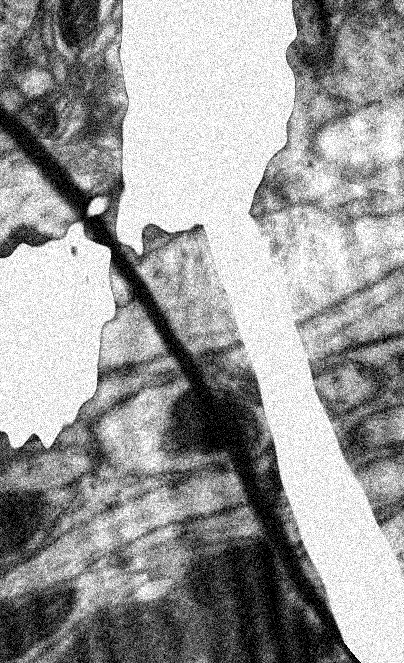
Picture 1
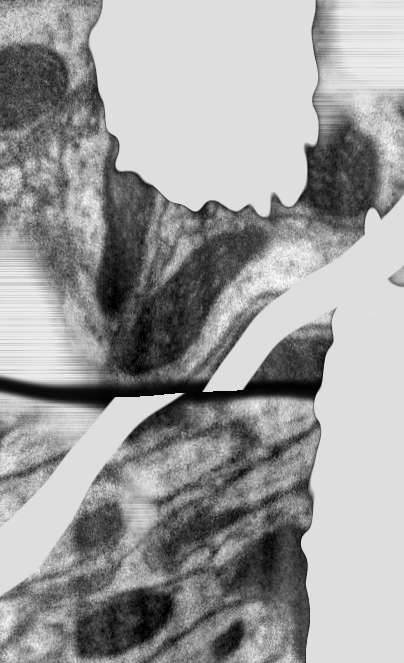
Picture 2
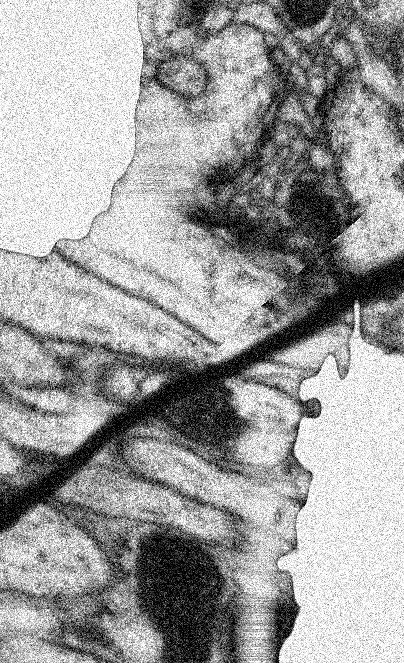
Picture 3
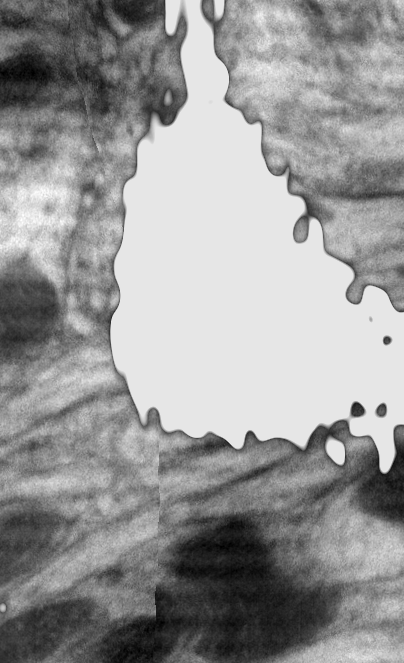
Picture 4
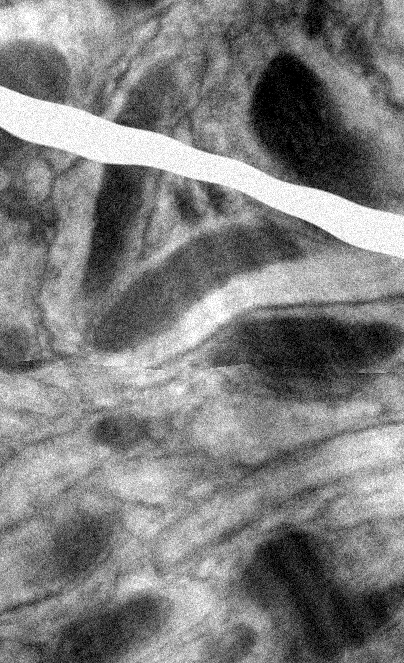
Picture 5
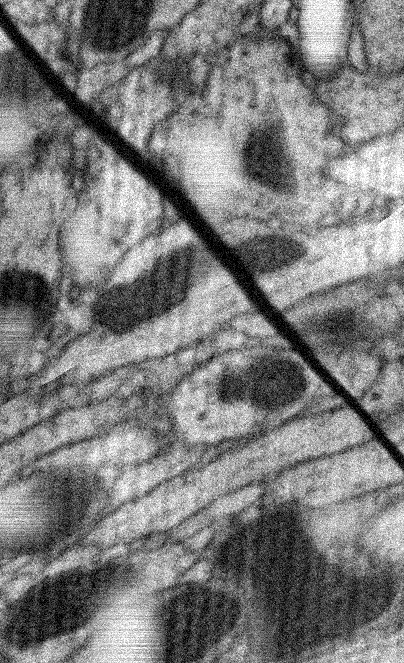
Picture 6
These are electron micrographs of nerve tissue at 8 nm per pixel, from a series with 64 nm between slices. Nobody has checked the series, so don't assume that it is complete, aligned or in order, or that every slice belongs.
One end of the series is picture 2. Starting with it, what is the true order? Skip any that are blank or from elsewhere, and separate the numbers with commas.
2, 5, 6, 4, 1, 3

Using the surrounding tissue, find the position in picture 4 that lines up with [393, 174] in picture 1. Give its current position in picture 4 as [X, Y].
[399, 170]

